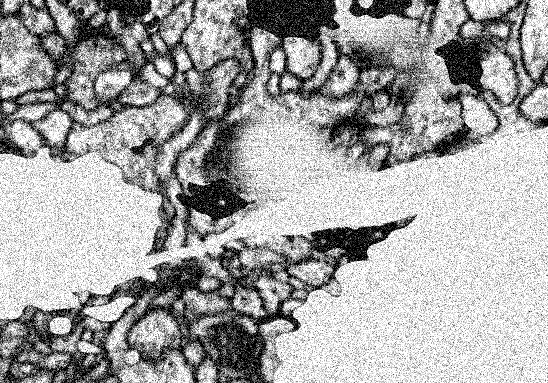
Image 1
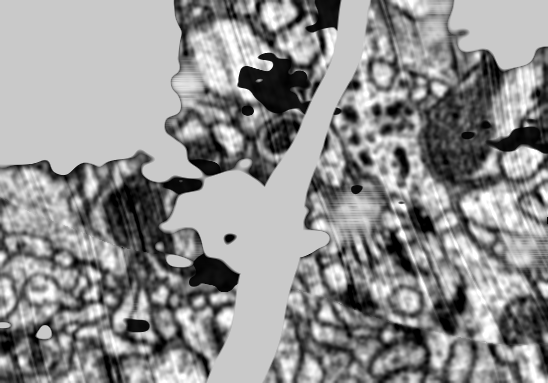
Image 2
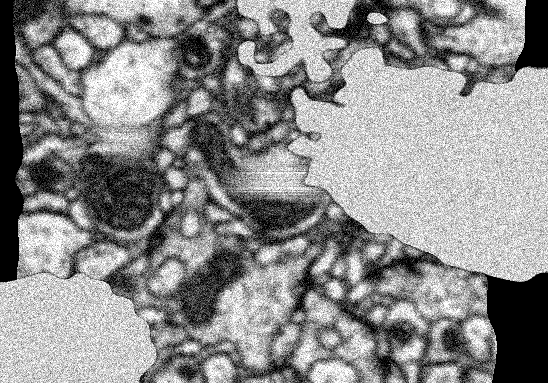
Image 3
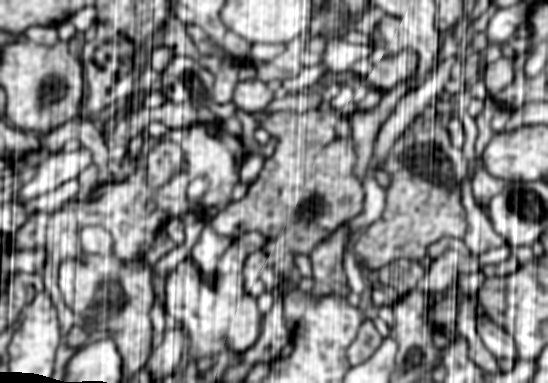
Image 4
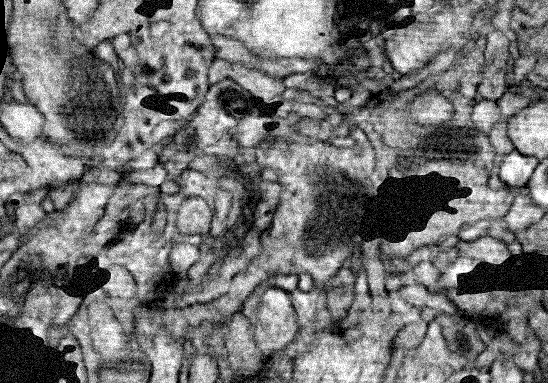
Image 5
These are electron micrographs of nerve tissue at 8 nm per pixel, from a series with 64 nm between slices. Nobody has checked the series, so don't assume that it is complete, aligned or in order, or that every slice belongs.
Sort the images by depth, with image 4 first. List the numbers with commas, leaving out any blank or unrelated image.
4, 1, 5, 2, 3

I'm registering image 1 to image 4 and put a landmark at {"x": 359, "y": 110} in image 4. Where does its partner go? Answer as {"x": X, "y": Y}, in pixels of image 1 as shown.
{"x": 181, "y": 280}

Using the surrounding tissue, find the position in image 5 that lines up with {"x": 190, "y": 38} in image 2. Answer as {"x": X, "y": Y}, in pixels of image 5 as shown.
{"x": 316, "y": 7}

